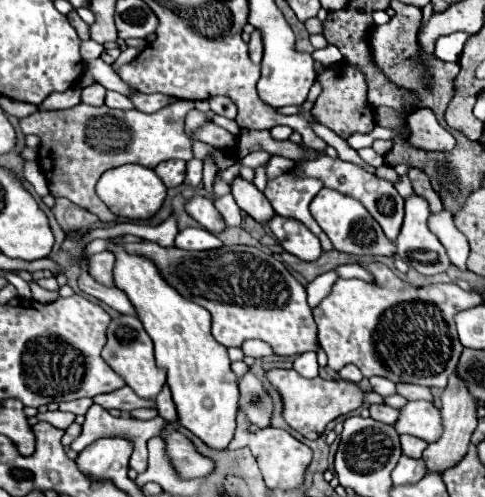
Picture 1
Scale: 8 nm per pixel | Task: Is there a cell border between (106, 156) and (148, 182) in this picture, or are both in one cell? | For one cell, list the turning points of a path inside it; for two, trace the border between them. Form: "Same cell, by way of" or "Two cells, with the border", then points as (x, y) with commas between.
Two cells, with the border (118, 217), (109, 211), (107, 205), (97, 195), (96, 186), (101, 175), (109, 169), (128, 164), (143, 165), (143, 167), (153, 170)

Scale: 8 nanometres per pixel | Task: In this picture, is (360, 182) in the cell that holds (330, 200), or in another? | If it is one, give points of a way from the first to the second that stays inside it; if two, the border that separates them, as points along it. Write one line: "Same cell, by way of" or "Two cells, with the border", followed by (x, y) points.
Two cells, with the border (324, 188), (334, 189), (339, 191), (339, 193), (344, 193), (360, 201), (363, 207), (371, 212), (375, 221), (383, 228), (385, 235), (395, 242)

